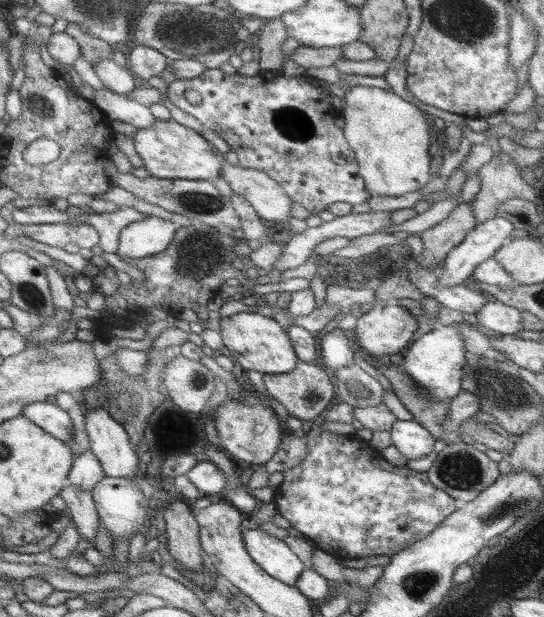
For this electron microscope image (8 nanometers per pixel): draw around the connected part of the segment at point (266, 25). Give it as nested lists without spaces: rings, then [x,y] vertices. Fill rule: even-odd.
[[[280,18],[263,20],[258,32],[258,42],[260,42],[260,68],[262,73],[268,71],[281,70],[284,62],[282,44],[288,38],[288,32],[282,24]]]

